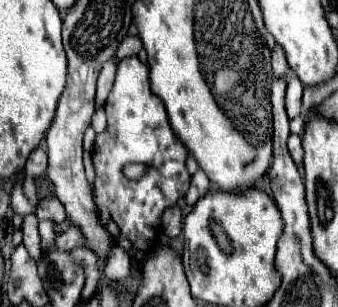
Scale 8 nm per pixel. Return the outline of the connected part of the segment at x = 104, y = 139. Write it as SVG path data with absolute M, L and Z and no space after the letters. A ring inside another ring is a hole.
M137 56L125 58L119 62L113 90L107 96L105 112L107 112L107 130L99 138L95 138L95 148L93 148L93 164L95 164L95 172L99 176L99 190L97 190L97 180L95 180L95 192L97 192L95 202L105 218L119 222L119 230L121 230L119 246L125 248L125 252L131 256L131 270L137 270L145 252L151 250L153 240L157 240L157 236L159 236L159 230L161 230L159 218L161 218L163 210L169 206L175 206L175 202L179 198L183 198L189 188L191 174L185 168L187 150L179 142L179 138L173 134L163 102L149 90L149 68ZM129 162L149 164L151 172L147 172L137 182L129 180L123 174L123 166L127 166Z

